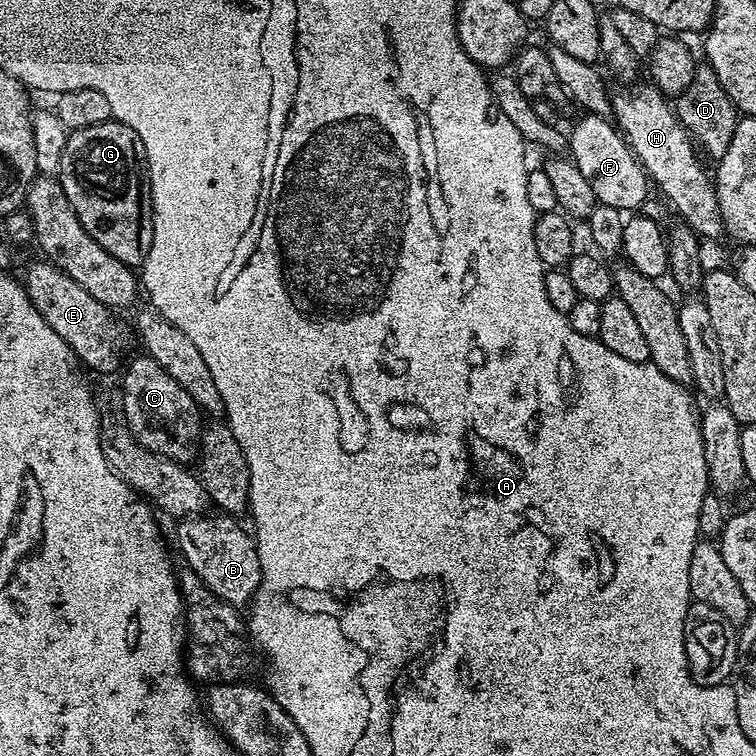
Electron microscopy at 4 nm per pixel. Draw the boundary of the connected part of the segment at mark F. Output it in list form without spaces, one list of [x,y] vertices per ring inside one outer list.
[[[587,114],[581,117],[570,131],[570,158],[578,166],[578,170],[582,170],[586,182],[590,182],[590,190],[594,190],[597,201],[619,208],[625,214],[643,209],[640,207],[648,196],[650,179],[632,153],[632,147],[620,128],[612,120]]]

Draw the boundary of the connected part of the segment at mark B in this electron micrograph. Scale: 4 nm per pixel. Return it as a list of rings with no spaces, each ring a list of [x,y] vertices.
[[[201,514],[179,521],[176,540],[180,543],[183,563],[192,568],[202,578],[208,589],[225,604],[247,605],[262,587],[260,583],[260,563],[256,553],[256,542],[251,531],[239,524],[235,515]]]

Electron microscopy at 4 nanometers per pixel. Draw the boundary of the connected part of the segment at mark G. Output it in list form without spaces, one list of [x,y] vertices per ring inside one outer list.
[[[114,119],[77,132],[69,131],[58,179],[86,234],[90,234],[102,250],[118,258],[118,262],[133,270],[139,269],[150,254],[154,226],[148,163],[144,160],[144,147],[138,134]]]

